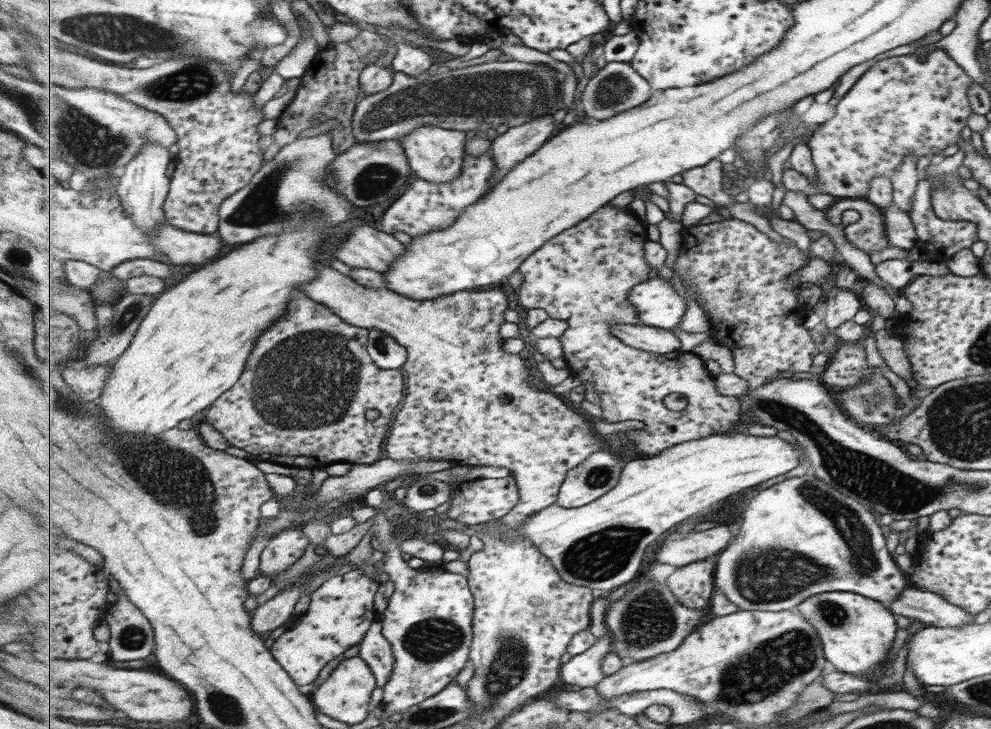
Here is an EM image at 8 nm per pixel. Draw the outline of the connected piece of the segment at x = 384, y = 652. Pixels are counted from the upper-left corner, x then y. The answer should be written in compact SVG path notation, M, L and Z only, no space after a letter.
M381 618L374 621L360 643L359 656L367 661L376 676L376 685L383 689L393 674L396 658L392 644L384 637Z

